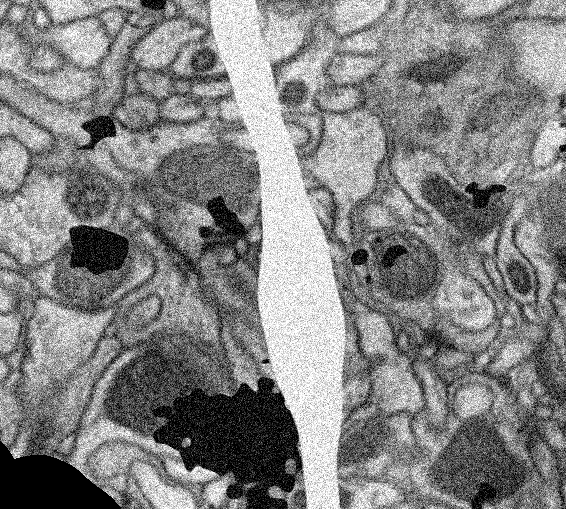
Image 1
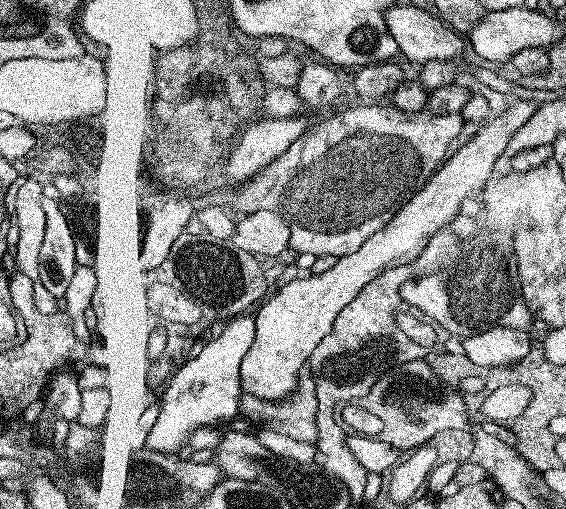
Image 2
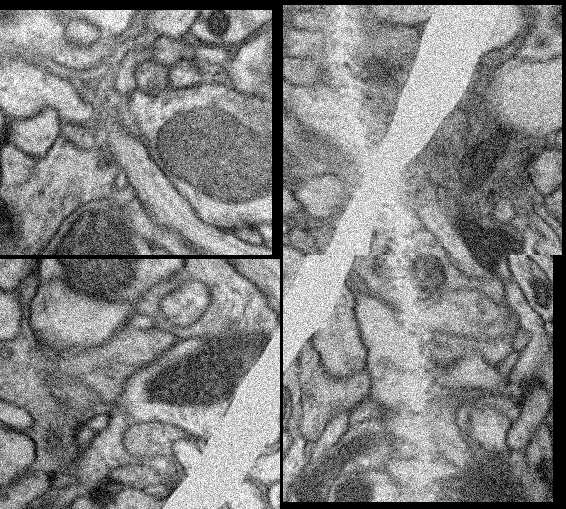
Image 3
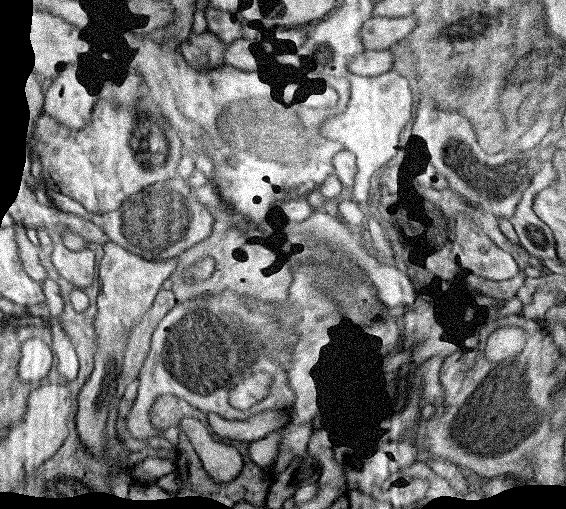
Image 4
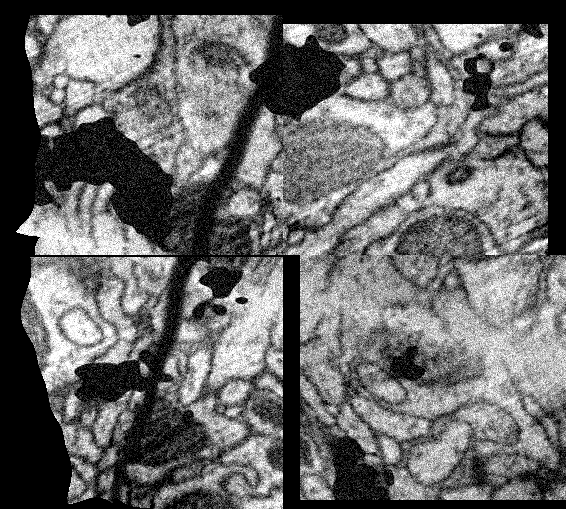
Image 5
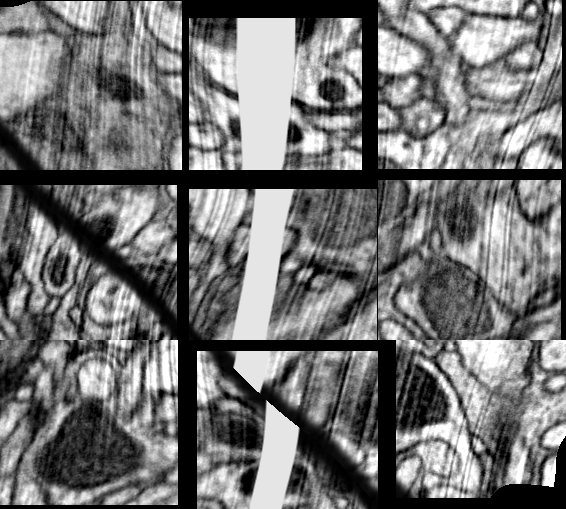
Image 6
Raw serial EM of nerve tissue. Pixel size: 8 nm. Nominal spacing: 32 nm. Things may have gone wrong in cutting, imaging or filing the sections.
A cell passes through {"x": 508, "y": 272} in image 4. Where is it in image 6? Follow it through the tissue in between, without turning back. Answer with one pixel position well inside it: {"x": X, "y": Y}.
{"x": 117, "y": 297}

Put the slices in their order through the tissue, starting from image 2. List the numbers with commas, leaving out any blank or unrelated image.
2, 3, 5, 6, 1, 4

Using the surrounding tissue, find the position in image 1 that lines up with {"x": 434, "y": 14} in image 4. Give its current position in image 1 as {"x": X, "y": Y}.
{"x": 404, "y": 52}

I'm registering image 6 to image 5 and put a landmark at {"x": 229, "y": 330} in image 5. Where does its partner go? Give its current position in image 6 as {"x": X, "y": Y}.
{"x": 156, "y": 345}

